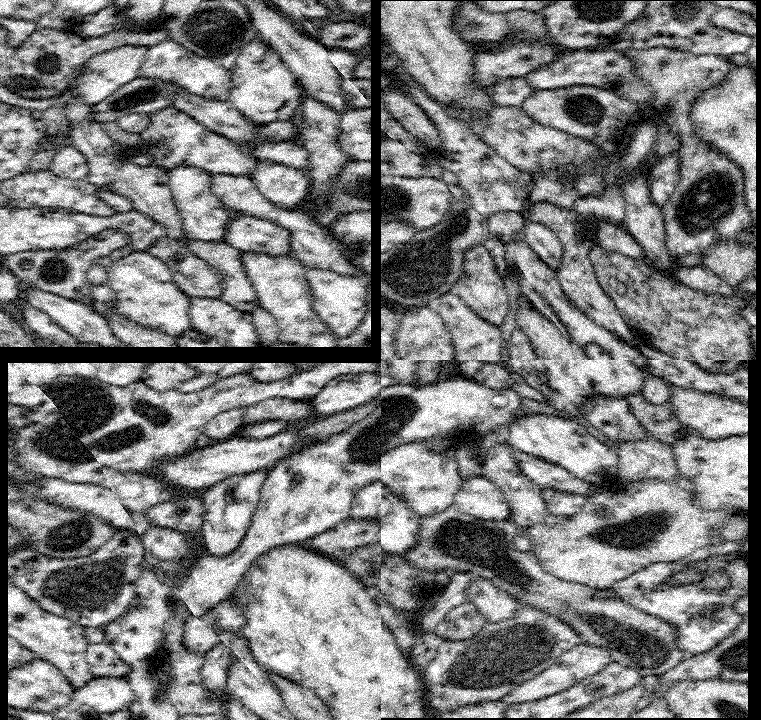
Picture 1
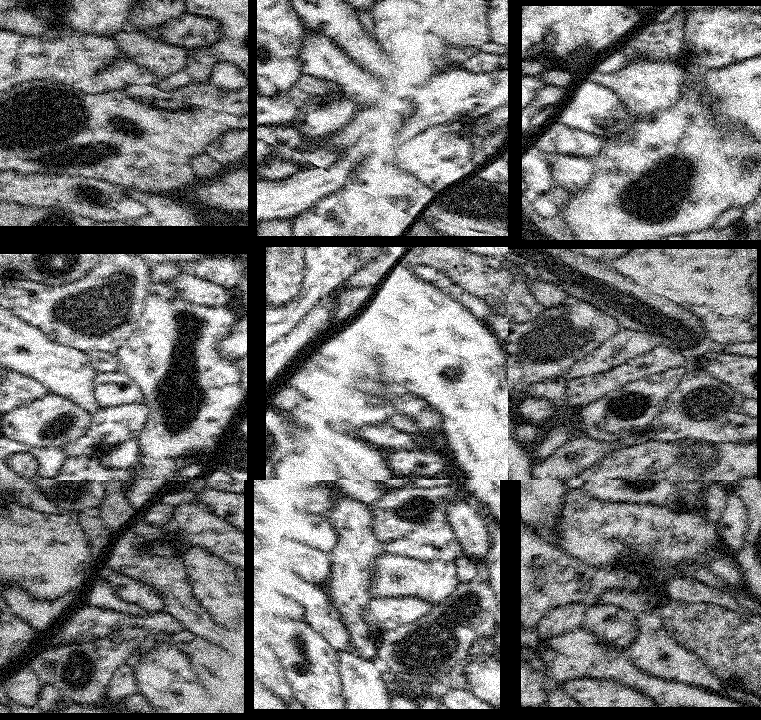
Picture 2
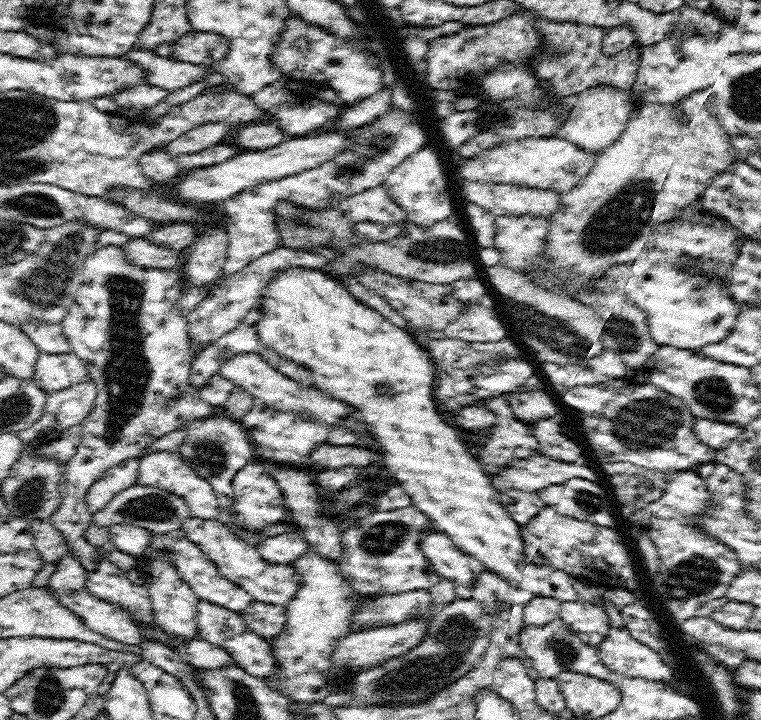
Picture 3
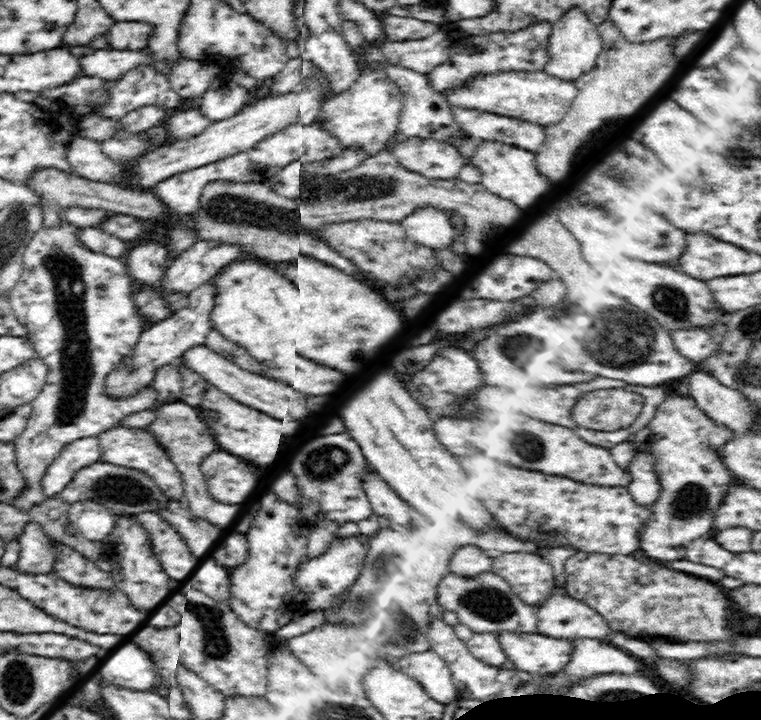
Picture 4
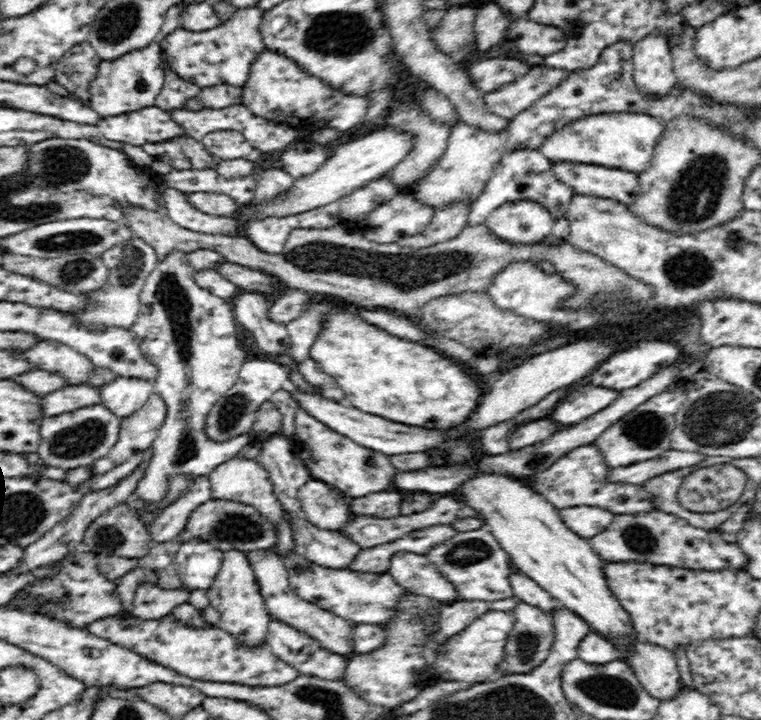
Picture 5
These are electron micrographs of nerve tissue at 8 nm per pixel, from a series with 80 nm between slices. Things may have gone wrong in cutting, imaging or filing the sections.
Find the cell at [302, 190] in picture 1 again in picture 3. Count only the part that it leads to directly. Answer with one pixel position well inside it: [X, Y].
[266, 620]

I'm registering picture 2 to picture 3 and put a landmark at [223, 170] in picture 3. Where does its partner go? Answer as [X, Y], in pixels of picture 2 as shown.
[283, 186]

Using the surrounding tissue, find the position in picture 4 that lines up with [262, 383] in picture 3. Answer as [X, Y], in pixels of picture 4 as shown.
[216, 373]

